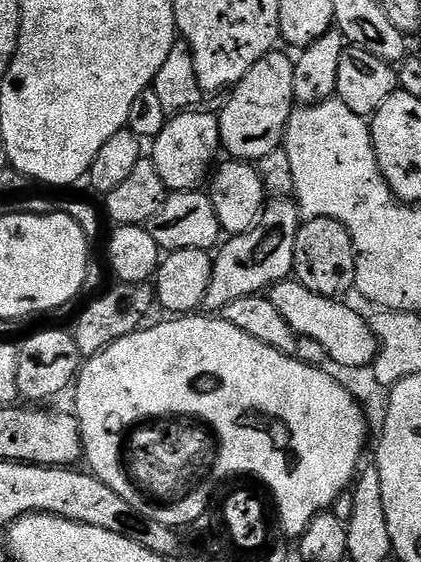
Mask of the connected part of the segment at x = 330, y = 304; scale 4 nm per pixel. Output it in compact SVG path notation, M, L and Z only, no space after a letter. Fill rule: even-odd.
M285 280L271 287L270 297L274 308L282 312L286 324L294 328L297 336L318 340L322 348L326 348L328 362L337 362L348 370L360 370L363 366L371 367L379 352L379 340L369 326L369 319L352 306L347 306L347 301L318 296L318 292L310 292L298 281Z

